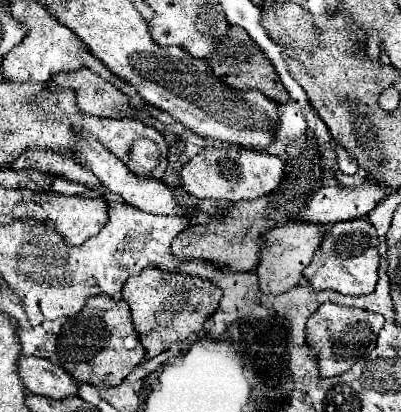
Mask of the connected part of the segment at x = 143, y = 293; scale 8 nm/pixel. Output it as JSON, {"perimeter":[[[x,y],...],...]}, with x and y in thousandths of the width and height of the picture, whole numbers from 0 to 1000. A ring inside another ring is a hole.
{"perimeter":[[[367,646],[352,665],[327,670],[307,694],[307,723],[327,743],[332,786],[367,845],[367,869],[392,864],[397,854],[416,850],[441,825],[461,825],[471,811],[491,811],[511,796],[511,782],[536,757],[556,704],[516,675],[501,670],[466,670],[451,660],[411,660],[387,646]]]}

